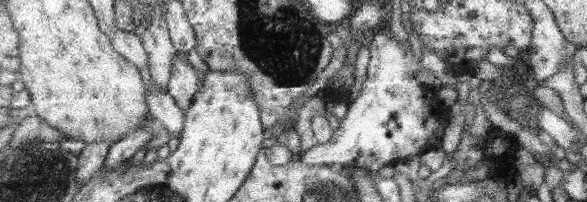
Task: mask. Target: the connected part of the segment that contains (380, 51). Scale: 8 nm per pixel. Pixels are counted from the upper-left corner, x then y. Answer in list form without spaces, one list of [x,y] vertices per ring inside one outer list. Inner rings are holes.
[[[385,29],[377,30],[369,47],[370,60],[368,63],[367,78],[362,86],[360,95],[348,104],[347,113],[340,126],[335,130],[331,142],[315,145],[300,154],[301,160],[307,165],[326,165],[328,167],[358,167],[376,173],[386,166],[394,166],[396,161],[408,159],[412,156],[421,156],[431,147],[440,147],[444,129],[451,122],[449,108],[437,103],[436,92],[430,91],[419,80],[416,80],[417,71],[421,68],[420,62],[414,62],[414,53],[410,46],[404,46],[392,38]]]

